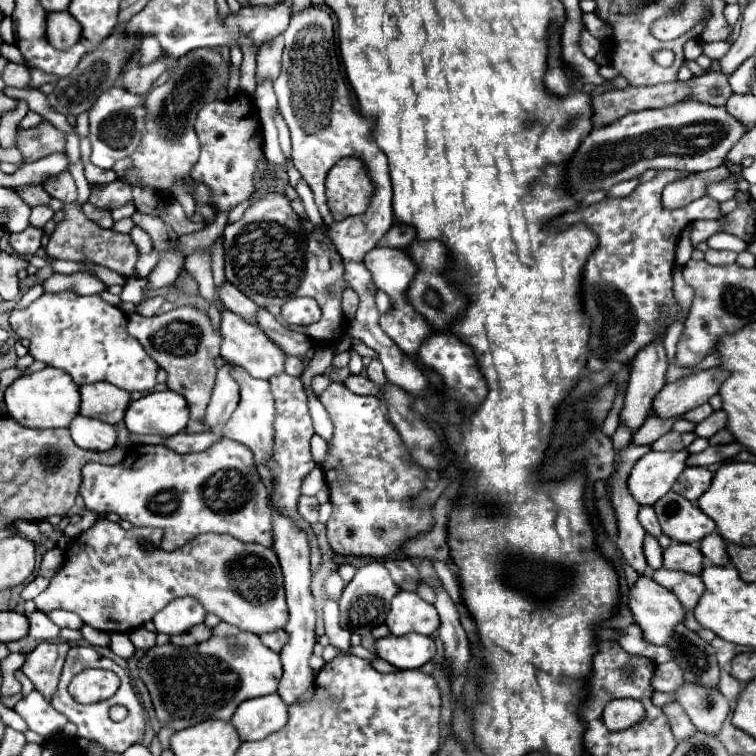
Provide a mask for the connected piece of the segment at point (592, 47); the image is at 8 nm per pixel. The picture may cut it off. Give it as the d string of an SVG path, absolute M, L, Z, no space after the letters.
M584 27L582 33L580 33L580 49L582 49L582 53L584 53L588 59L594 59L594 55L596 55L598 49L600 49L600 45L602 45L602 43L600 43L596 37L592 37L590 31Z

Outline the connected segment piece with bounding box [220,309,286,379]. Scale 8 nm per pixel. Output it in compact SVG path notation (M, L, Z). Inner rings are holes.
M226 309L220 311L220 319L222 319L220 333L224 337L220 353L226 361L232 361L232 363L244 367L256 379L270 379L270 377L284 371L284 361L286 361L284 351L278 349L256 325L240 321L240 317L236 317L232 311L226 311Z

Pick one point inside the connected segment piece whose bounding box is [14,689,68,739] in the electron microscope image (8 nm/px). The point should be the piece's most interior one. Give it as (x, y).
(35, 710)

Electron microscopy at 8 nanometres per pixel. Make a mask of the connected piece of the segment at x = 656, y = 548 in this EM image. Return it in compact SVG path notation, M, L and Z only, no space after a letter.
M646 535L646 539L644 539L644 555L646 555L646 561L648 561L650 569L660 569L662 567L662 547L660 547L656 537Z

